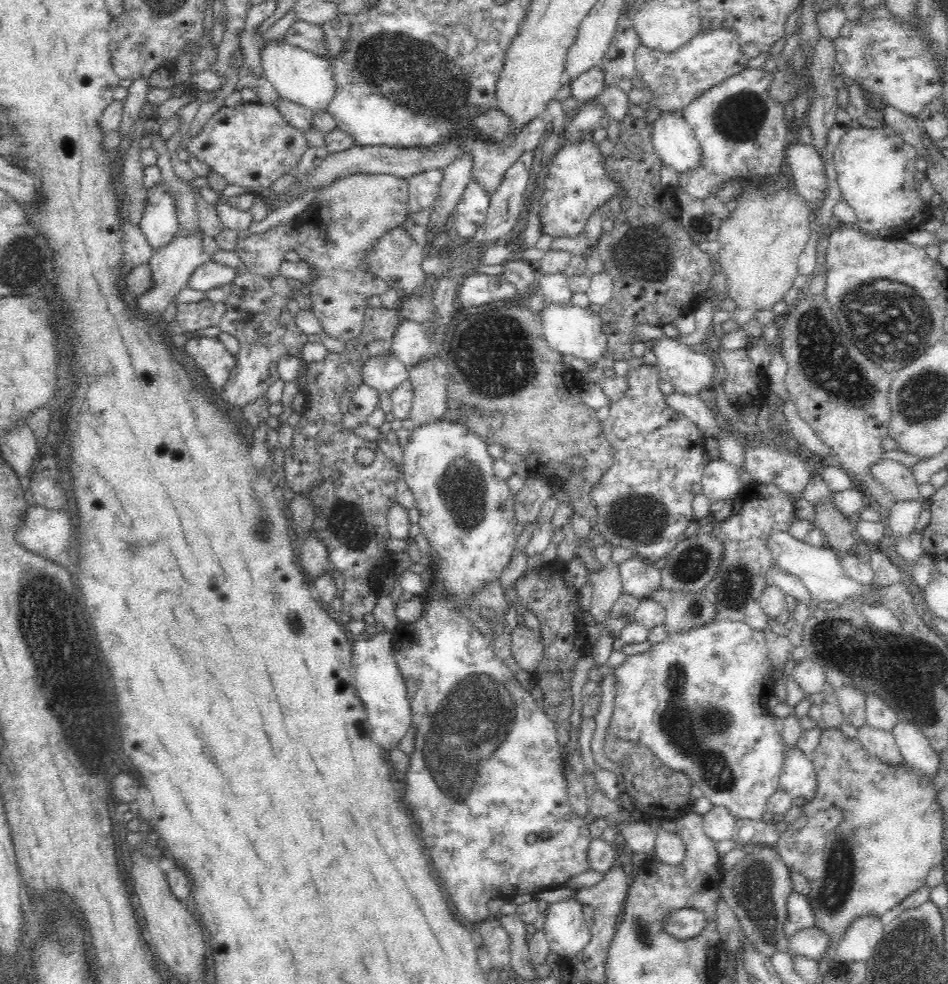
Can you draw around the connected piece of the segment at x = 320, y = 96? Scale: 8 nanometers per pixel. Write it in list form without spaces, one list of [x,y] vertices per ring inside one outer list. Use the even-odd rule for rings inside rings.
[[[283,41],[269,42],[261,48],[261,61],[265,77],[275,92],[294,104],[302,105],[314,112],[326,111],[335,94],[331,61],[310,51],[288,45]]]

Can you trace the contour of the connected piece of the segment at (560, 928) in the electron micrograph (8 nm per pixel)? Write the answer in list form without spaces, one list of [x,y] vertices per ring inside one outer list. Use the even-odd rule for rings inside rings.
[[[563,899],[550,903],[544,922],[545,926],[543,928],[550,943],[550,950],[556,952],[560,960],[576,956],[591,939],[591,926],[584,921],[582,905],[574,899]]]

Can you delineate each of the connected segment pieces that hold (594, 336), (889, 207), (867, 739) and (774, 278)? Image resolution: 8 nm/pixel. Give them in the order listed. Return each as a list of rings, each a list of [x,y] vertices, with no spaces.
[[[546,302],[545,308],[540,312],[543,336],[548,345],[555,352],[571,354],[585,360],[588,365],[592,362],[601,364],[607,362],[605,351],[607,348],[606,334],[603,332],[602,322],[597,310],[590,307],[580,308],[571,304]]]
[[[888,126],[882,127],[853,127],[841,137],[834,152],[833,160],[836,170],[836,181],[840,187],[842,200],[846,200],[856,214],[857,226],[866,233],[877,234],[880,228],[887,230],[891,228],[910,228],[910,219],[916,216],[916,228],[922,226],[930,218],[928,206],[918,194],[919,183],[914,181],[914,160],[917,150],[908,144],[902,135],[896,134]]]
[[[864,722],[862,726],[856,726],[856,734],[854,736],[861,742],[872,756],[876,756],[880,760],[898,766],[905,762],[904,757],[898,750],[896,739],[894,735],[887,730],[880,730],[879,728],[872,728],[868,723]]]
[[[789,178],[779,180],[774,188],[767,185],[758,190],[746,189],[741,194],[738,206],[729,211],[728,216],[721,221],[721,227],[717,236],[720,244],[719,259],[721,270],[726,272],[729,297],[734,300],[738,309],[729,313],[730,320],[740,327],[746,325],[755,318],[755,313],[760,310],[771,310],[776,303],[782,301],[782,297],[793,287],[793,281],[798,276],[798,257],[808,242],[812,230],[813,213],[807,201],[794,189]]]

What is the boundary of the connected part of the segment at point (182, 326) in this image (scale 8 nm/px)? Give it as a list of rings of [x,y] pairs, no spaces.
[[[206,299],[194,304],[180,304],[177,309],[175,319],[178,321],[178,331],[186,334],[194,334],[209,327],[218,327],[225,314],[225,304],[209,302]]]

